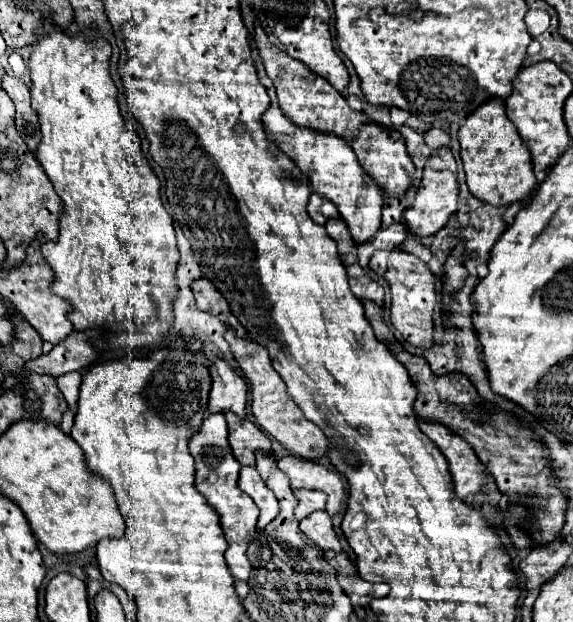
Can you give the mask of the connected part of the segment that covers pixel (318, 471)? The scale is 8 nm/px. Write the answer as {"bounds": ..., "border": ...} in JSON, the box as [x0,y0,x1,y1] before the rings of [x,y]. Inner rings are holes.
{"bounds":[277,456,347,516],"border":[[[283,456],[277,460],[277,468],[285,472],[291,482],[291,488],[315,488],[327,494],[327,514],[335,516],[343,510],[347,494],[343,480],[333,470],[327,470],[321,464],[315,464],[297,456]]]}

